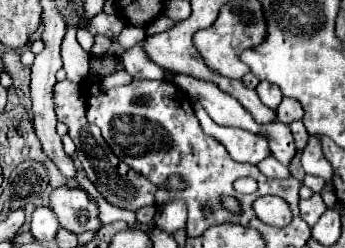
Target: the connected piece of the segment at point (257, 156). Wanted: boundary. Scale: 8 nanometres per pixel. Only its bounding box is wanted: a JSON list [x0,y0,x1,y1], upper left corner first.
[193,102,269,164]

